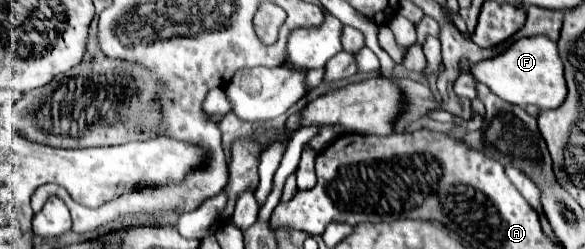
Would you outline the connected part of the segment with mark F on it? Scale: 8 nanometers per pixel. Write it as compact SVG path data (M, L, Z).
M544 35L518 39L514 45L510 45L508 51L502 55L480 61L478 65L470 67L470 73L484 85L492 89L500 99L526 107L526 105L538 105L540 109L556 109L564 103L568 89L564 79L564 65L558 55L558 47L552 39Z

